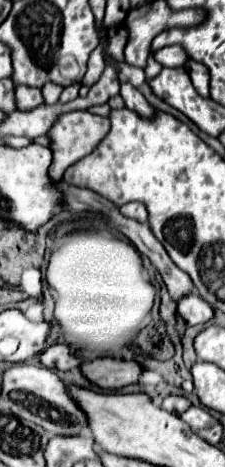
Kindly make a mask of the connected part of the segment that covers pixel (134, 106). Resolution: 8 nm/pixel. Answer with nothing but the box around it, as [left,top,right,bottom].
[121,85,155,119]

